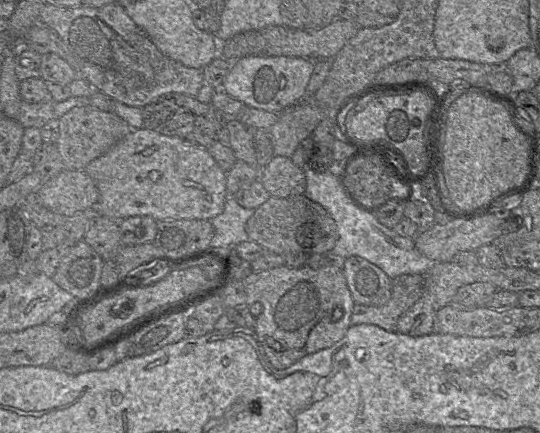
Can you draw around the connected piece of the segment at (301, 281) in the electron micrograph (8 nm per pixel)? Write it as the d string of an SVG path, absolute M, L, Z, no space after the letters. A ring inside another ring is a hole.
M282 265L251 272L242 281L246 292L245 306L250 307L256 317L253 331L275 369L286 369L306 355L331 347L351 326L355 303L342 269Z

